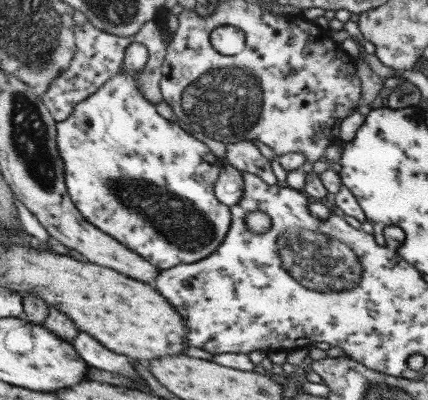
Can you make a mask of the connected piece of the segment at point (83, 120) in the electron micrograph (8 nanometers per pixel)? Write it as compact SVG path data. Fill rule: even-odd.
M141 43L130 44L125 52L125 58L123 58L123 72L113 78L109 78L106 84L101 86L95 94L92 94L83 100L83 102L77 104L69 118L61 122L56 122L55 131L57 131L57 134L55 141L57 141L57 149L59 149L59 154L64 163L64 177L67 192L77 207L77 210L81 212L81 216L87 222L91 222L93 226L97 226L105 234L115 238L122 245L127 246L127 248L135 251L139 256L149 261L149 263L164 271L177 265L200 261L202 258L213 254L223 242L227 231L230 229L232 214L230 206L223 204L214 193L215 181L219 177L219 169L223 166L221 160L214 156L209 147L207 147L207 144L181 129L179 127L179 121L171 122L161 116L157 112L155 105L149 102L145 98L145 94L139 90L137 76L143 71L148 58L149 54L145 46Z

